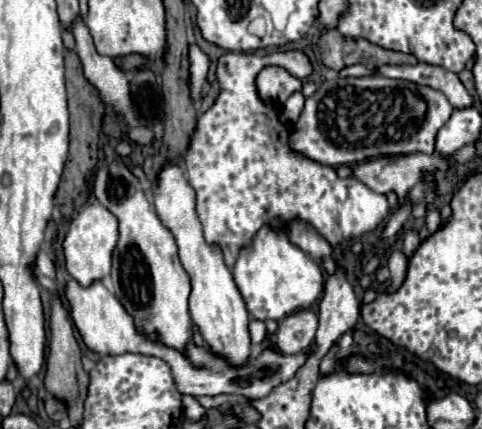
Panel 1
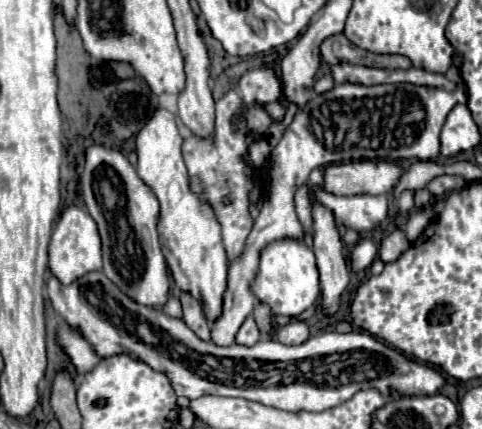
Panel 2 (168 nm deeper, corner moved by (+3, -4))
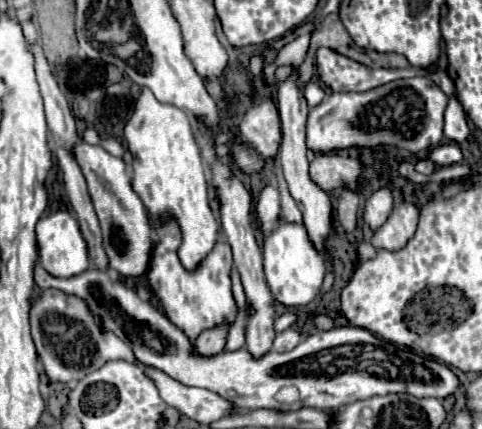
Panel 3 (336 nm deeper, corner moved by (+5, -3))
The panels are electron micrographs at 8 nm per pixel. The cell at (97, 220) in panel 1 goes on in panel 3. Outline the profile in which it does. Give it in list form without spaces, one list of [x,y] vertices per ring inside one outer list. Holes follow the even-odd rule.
[[[57,211],[41,217],[35,227],[35,237],[37,237],[37,249],[39,249],[39,265],[47,273],[55,277],[73,277],[77,273],[83,273],[91,265],[87,255],[87,245],[85,245],[85,239],[81,237],[77,219],[71,217],[67,211]]]

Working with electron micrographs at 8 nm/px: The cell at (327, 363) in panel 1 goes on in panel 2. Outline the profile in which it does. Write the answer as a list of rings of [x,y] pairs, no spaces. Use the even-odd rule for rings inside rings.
[[[103,272],[85,274],[83,278],[79,278],[79,282],[73,282],[71,286],[63,286],[55,276],[51,276],[47,280],[47,294],[53,302],[55,312],[93,346],[97,356],[105,358],[119,352],[131,354],[131,358],[147,362],[153,370],[165,372],[175,386],[175,394],[185,396],[189,400],[201,396],[231,396],[231,398],[247,398],[279,410],[323,412],[347,402],[355,392],[371,386],[383,390],[383,394],[423,396],[435,394],[445,384],[443,376],[437,370],[405,358],[399,350],[379,342],[367,332],[349,332],[349,334],[325,332],[319,336],[311,336],[307,342],[299,346],[283,346],[277,340],[259,340],[251,348],[239,344],[223,348],[213,342],[203,342],[183,320],[171,318],[163,310],[147,310],[147,306],[131,302],[131,298],[127,298]]]

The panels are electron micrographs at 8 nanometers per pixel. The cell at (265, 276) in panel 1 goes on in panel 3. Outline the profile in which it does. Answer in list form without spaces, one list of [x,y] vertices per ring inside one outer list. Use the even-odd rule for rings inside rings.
[[[281,221],[267,237],[263,245],[263,267],[267,285],[275,297],[275,301],[287,307],[299,307],[313,301],[323,285],[325,277],[325,255],[323,251],[315,249],[313,241],[307,235],[303,223],[287,223]]]

